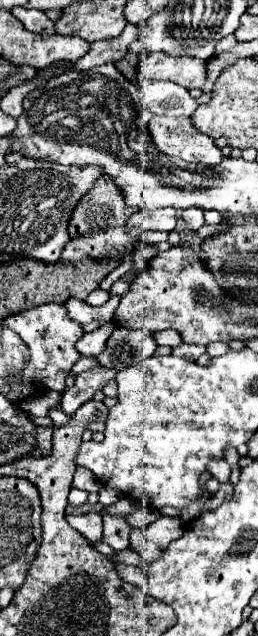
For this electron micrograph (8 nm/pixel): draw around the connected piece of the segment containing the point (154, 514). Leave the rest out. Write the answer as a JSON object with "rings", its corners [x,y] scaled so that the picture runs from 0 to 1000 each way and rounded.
{"rings":[[[543,799],[543,802],[527,802],[519,808],[488,811],[488,821],[496,821],[504,827],[535,827],[535,830],[558,833],[558,830],[566,830],[581,821],[597,821],[612,811],[620,811],[620,805],[597,802],[597,799]]]}

